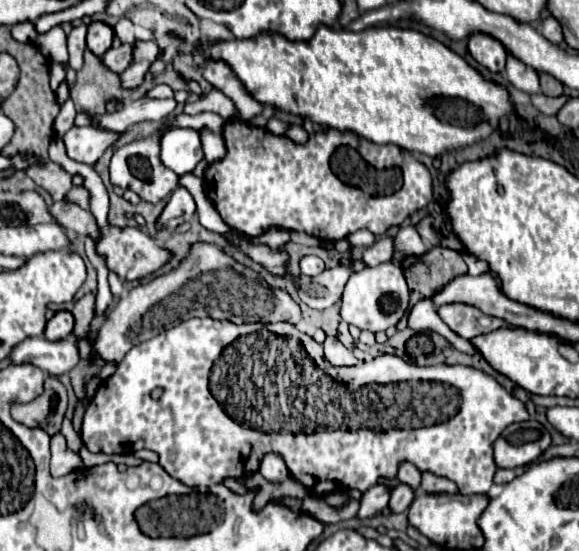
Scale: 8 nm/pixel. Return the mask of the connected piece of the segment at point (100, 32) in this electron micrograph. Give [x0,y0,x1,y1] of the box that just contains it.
[86,22,114,56]

